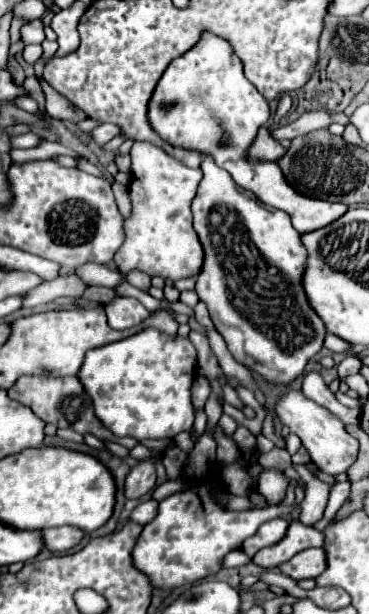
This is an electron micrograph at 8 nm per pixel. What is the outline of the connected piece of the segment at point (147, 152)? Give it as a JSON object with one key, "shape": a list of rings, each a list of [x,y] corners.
{"shape":[[[133,143],[131,147],[131,183],[129,183],[129,199],[131,199],[131,215],[125,219],[125,243],[119,247],[117,255],[113,257],[121,275],[137,269],[147,273],[149,277],[163,277],[169,281],[179,281],[187,277],[197,277],[201,273],[201,263],[205,259],[201,241],[193,229],[191,217],[191,199],[203,179],[201,169],[189,169],[169,157],[165,151],[157,149],[151,143]]]}

